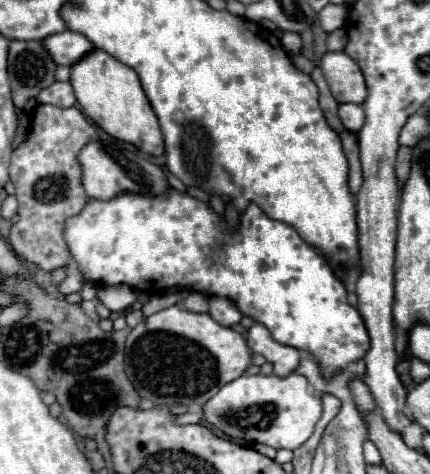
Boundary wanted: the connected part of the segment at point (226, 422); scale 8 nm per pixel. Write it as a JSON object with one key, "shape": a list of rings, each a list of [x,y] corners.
{"shape":[[[290,373],[290,377],[274,375],[242,375],[224,385],[216,397],[204,405],[206,423],[212,423],[230,439],[246,439],[264,443],[274,449],[296,449],[308,441],[322,415],[322,401],[312,391],[306,377]]]}

